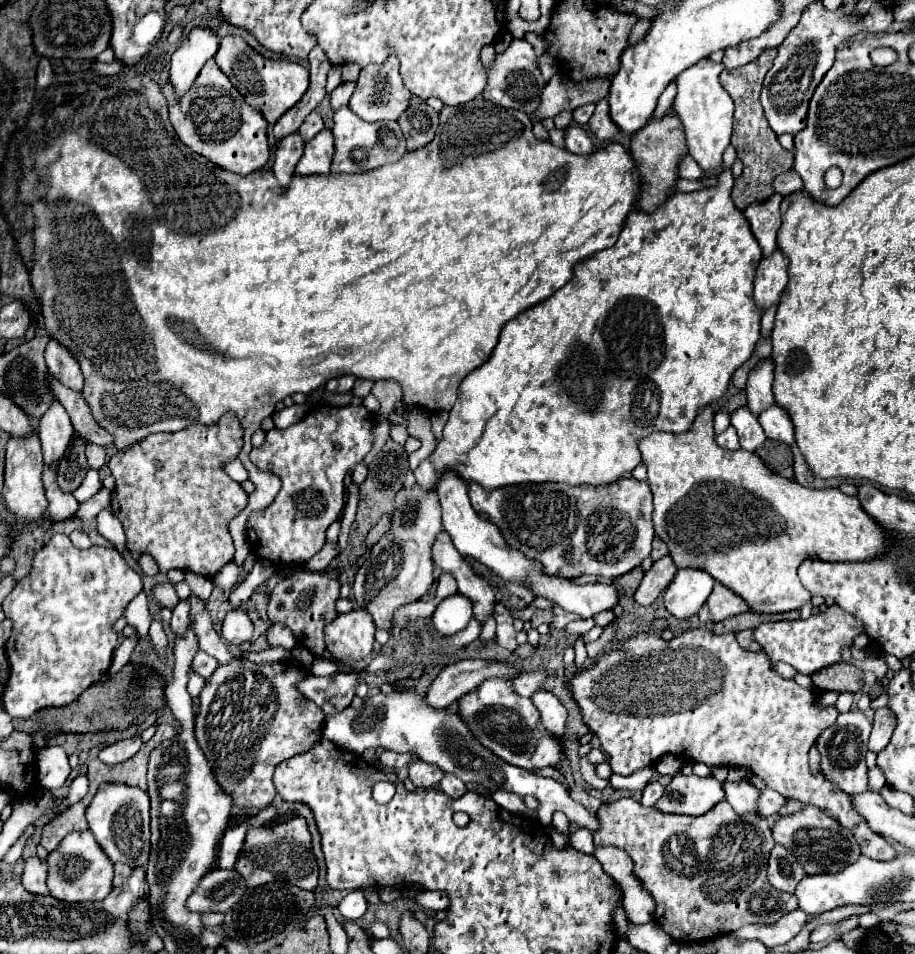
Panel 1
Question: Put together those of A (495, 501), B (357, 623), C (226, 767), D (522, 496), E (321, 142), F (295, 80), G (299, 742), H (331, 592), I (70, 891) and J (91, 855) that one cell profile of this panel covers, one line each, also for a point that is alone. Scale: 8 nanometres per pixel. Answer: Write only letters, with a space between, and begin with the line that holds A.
A D
B
C G
E
F
H
I J

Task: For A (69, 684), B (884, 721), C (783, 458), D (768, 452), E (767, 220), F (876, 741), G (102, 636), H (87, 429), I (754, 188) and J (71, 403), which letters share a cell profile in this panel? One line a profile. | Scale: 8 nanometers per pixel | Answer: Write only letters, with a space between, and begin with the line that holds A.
A G
B F
C D
E
H J
I

